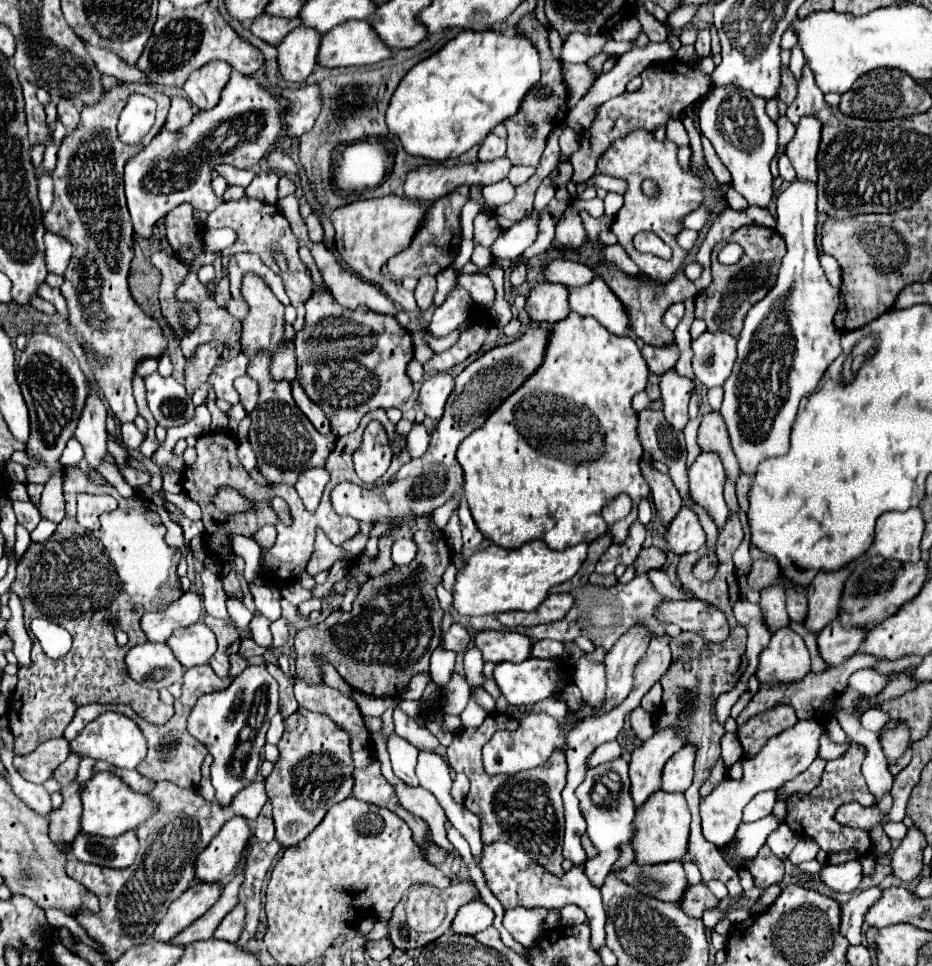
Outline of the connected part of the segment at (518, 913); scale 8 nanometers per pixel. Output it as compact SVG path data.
M511 908L503 916L503 926L517 942L521 942L525 948L531 948L543 934L541 920L547 916L547 912L547 908Z

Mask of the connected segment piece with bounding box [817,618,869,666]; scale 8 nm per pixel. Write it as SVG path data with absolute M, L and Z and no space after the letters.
M835 618L819 632L817 642L821 658L833 666L841 664L847 656L861 648L867 632L869 628L843 628L839 624L839 618Z

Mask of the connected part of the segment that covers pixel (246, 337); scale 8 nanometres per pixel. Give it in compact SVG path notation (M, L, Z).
M247 272L241 284L241 298L249 304L249 314L241 322L241 346L249 356L257 348L277 348L283 342L283 304L273 296L267 284L256 274Z

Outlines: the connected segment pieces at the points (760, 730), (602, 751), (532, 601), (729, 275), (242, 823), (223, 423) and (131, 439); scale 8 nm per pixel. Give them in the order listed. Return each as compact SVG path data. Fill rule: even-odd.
M779 704L779 708L771 708L771 712L761 712L761 716L751 716L747 724L739 726L737 738L743 746L744 756L755 756L762 747L759 742L767 742L771 736L791 728L797 722L795 710L789 704Z
M617 740L607 742L607 744L599 746L599 748L589 756L589 768L591 768L591 766L597 766L597 764L601 764L601 762L607 762L607 760L615 760L615 758L619 758L619 756L621 756L621 746L619 746L619 742L617 742Z
M539 540L527 542L515 550L505 550L491 544L489 548L475 552L467 560L467 566L457 574L453 588L453 606L461 616L485 616L507 610L531 612L547 598L547 592L553 586L571 580L577 574L583 560L587 558L587 548L587 542L561 552L547 548L547 544Z
M741 226L729 238L729 242L733 242L733 240L737 244L741 244L743 248L747 248L747 254L735 266L723 266L717 262L717 254L725 242L721 242L713 248L713 252L711 252L713 282L709 288L705 288L703 292L699 292L695 296L695 318L705 320L707 330L711 330L711 332L725 330L731 336L739 336L747 310L757 300L761 300L769 292L769 288L775 284L775 276L777 276L777 270L779 270L783 252L785 252L785 242L773 228L763 228L763 226Z
M235 816L225 822L221 832L209 842L209 846L197 858L197 878L203 882L225 880L239 864L247 840L251 840L253 830L243 816Z
M207 398L205 404L210 413L212 413L210 431L213 433L226 431L229 421L228 416L216 406L216 403L214 401L210 400L209 398Z
M133 422L123 424L121 434L123 434L123 440L125 440L125 444L127 444L127 448L129 448L129 450L139 450L141 442L145 440L145 434L141 434L141 432L135 428L135 424L133 424Z

